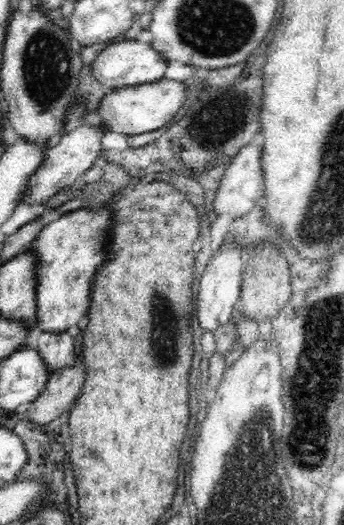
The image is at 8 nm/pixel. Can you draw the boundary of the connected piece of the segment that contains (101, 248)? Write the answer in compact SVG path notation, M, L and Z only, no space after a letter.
M106 205L73 210L50 222L34 238L29 251L39 255L37 262L35 320L45 332L61 332L82 323L88 316L91 283L95 271L107 260L112 214Z

